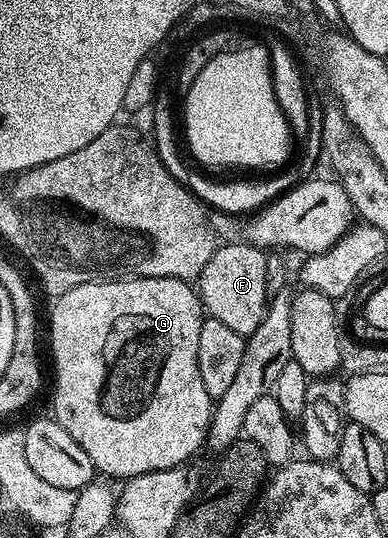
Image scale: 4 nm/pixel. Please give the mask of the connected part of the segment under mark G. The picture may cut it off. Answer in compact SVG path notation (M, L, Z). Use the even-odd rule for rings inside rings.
M135 276L126 278L124 280L98 280L95 284L80 284L71 290L67 290L62 296L56 297L52 301L53 309L49 312L49 348L53 351L53 412L51 412L52 419L59 422L59 426L63 426L63 430L67 430L67 434L71 434L71 438L75 438L75 442L79 442L79 446L83 446L83 450L87 450L87 458L91 458L94 469L98 473L109 476L121 476L120 478L128 478L130 476L138 476L139 474L147 474L148 472L158 472L159 470L168 470L168 468L180 468L189 460L197 451L200 450L201 444L206 443L209 434L209 420L213 417L214 401L210 399L209 394L203 379L199 374L199 332L201 323L203 321L203 309L201 306L200 295L196 291L193 292L188 283L184 280L176 280L175 278L143 278L142 276Z

